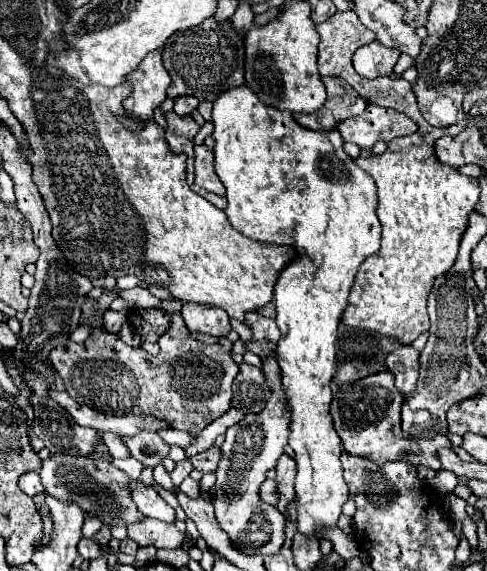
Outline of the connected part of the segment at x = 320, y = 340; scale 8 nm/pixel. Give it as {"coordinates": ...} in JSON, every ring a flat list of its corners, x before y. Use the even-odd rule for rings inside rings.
{"coordinates":[[241,85,239,89,229,89,229,93,223,93,223,97,219,97,213,105,213,137,215,137,215,173,219,177,219,181,225,185,227,189,227,207,225,207,225,215,231,223,233,229,237,229,239,233,243,233,245,237,253,239,253,241,261,241,261,243,275,243,275,245,291,245,297,249,297,259,283,271,283,277,277,279,275,285,275,307,277,307,277,317,275,323,279,327,279,331,287,337,277,341,277,363,281,369,281,385,287,397,287,411,291,415,291,435,289,435,289,447,295,451,293,459,297,463,297,477,295,477,295,505,297,505,297,531,301,535,307,537,319,537,319,531,335,527,341,515,341,509,345,505,345,501,349,499,349,489,347,483,343,481,343,467,341,467,341,439,333,429,333,421,329,415,329,403,331,403,331,379,337,371,337,325,341,319,341,313,345,311,347,305,347,297,349,297,349,289,355,281,355,273,359,269,359,265,373,253,379,251,379,239,381,239,381,225,377,219,377,187,375,181,357,167,355,159,351,159,345,151,343,151,343,139,339,137,337,131,327,131,327,133,311,133,309,129,303,129,295,123,291,113,279,113,277,109,267,109,267,105,263,105,255,93,251,93,251,89,247,89,247,85]]}

